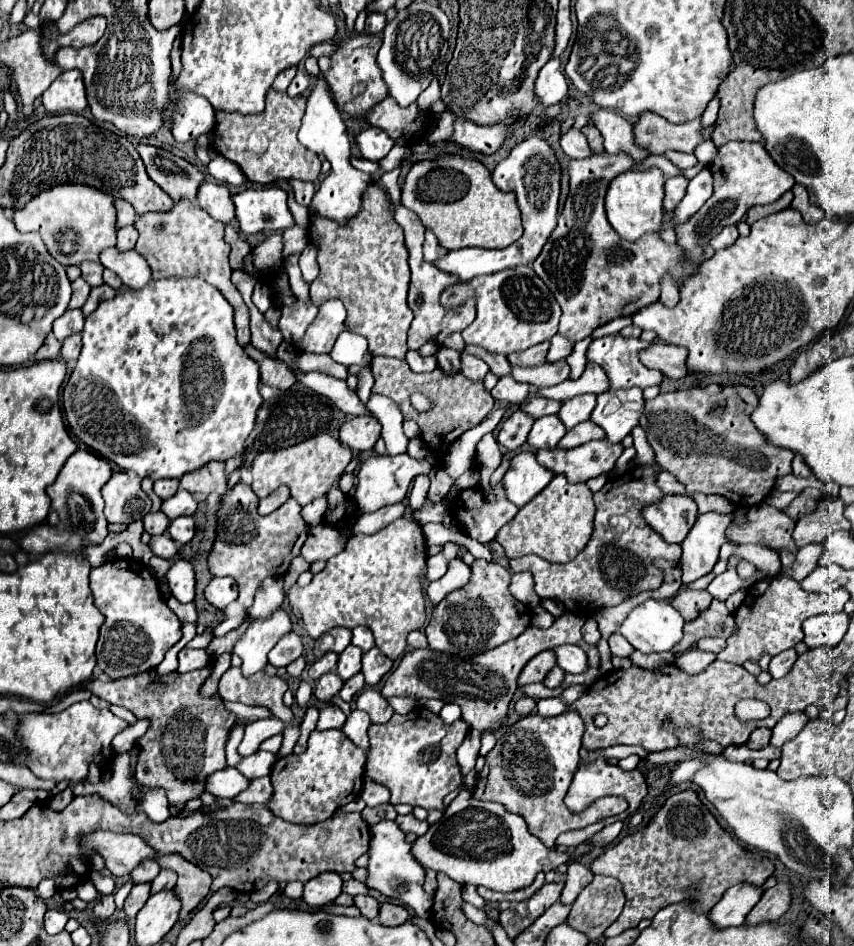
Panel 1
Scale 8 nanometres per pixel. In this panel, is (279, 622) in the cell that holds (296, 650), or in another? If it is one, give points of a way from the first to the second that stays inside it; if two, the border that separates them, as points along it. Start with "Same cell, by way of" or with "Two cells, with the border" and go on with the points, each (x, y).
Two cells, with the border (269, 663), (268, 655), (270, 654), (270, 651), (278, 644), (278, 641), (284, 635), (286, 635), (286, 633), (289, 633), (291, 630), (295, 629)

